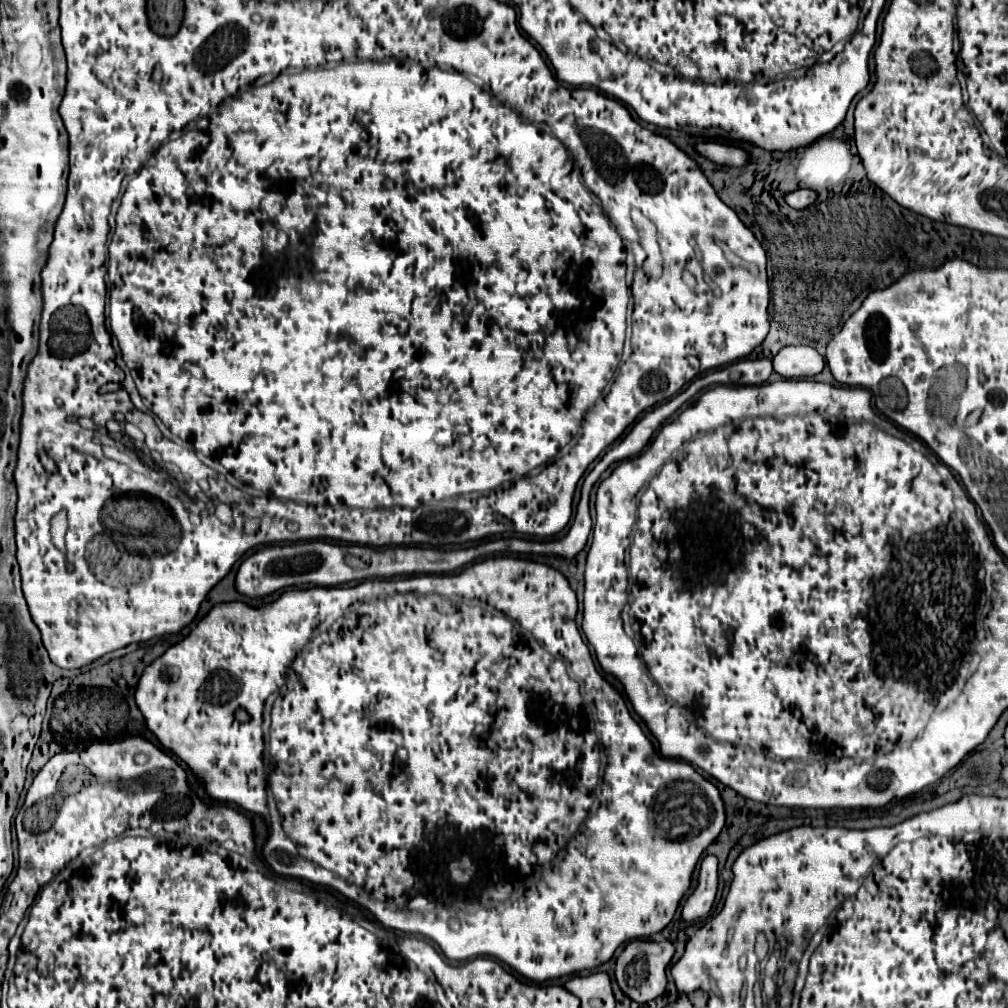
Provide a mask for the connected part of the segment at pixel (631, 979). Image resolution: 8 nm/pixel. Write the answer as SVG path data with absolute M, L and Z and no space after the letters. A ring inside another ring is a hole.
M634 939L626 945L616 961L616 981L620 989L636 1003L648 1003L660 997L666 989L666 965L674 957L672 941L650 941L650 939Z

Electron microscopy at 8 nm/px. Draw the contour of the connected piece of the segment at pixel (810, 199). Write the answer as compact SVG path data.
M798 189L794 193L786 195L786 203L794 209L806 209L808 205L812 205L818 199L818 193L812 189Z

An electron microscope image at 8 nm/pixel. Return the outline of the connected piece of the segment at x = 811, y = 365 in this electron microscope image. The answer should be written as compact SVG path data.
M784 347L772 359L774 371L786 379L798 377L814 377L822 371L824 359L812 347Z

